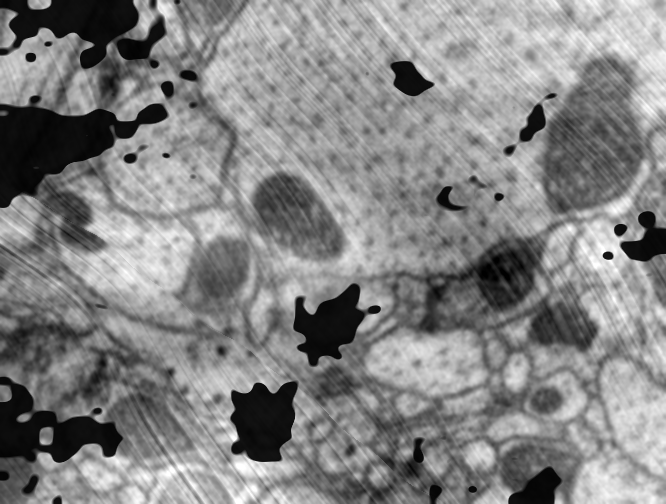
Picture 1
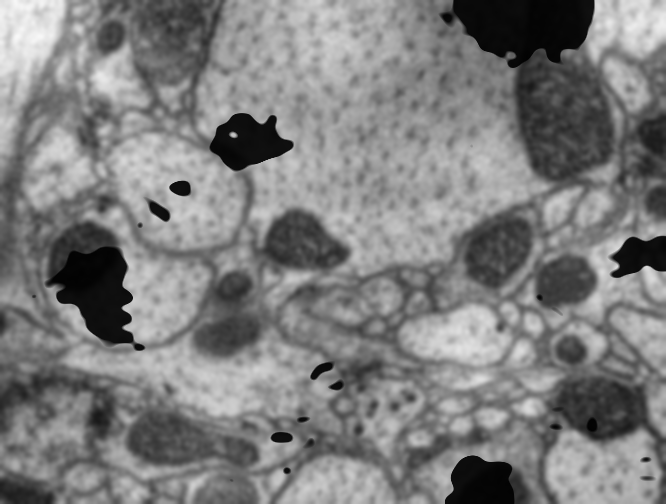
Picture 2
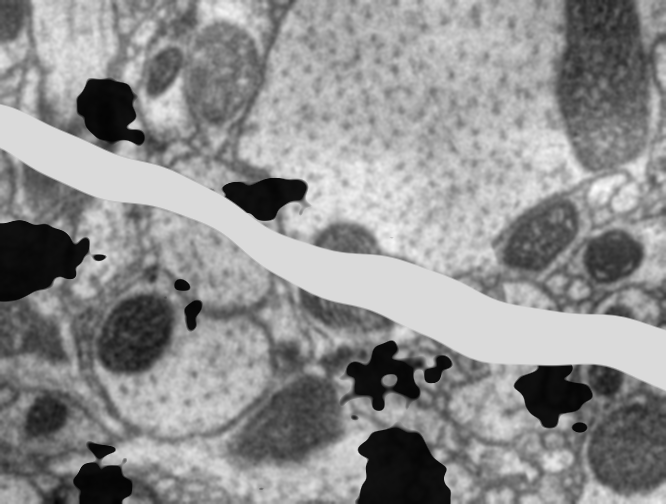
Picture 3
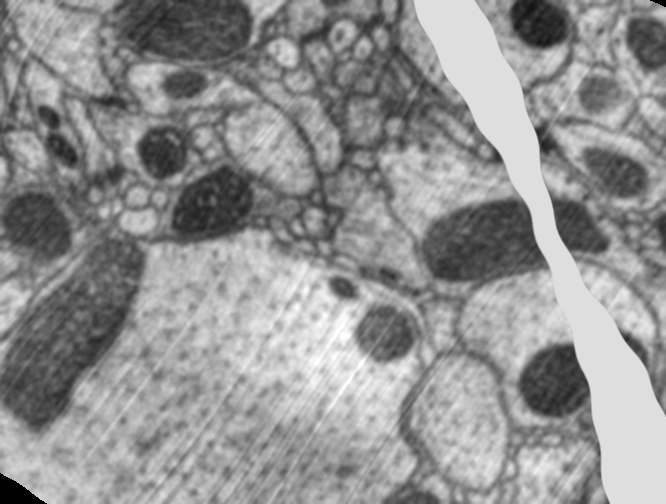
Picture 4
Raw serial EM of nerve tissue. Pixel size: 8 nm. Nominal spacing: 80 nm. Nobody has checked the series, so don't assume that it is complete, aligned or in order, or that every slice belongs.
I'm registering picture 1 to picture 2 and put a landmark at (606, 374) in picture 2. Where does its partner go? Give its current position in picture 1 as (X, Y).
(567, 437)

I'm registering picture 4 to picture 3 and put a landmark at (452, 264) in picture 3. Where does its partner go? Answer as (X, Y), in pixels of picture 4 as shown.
(295, 258)

